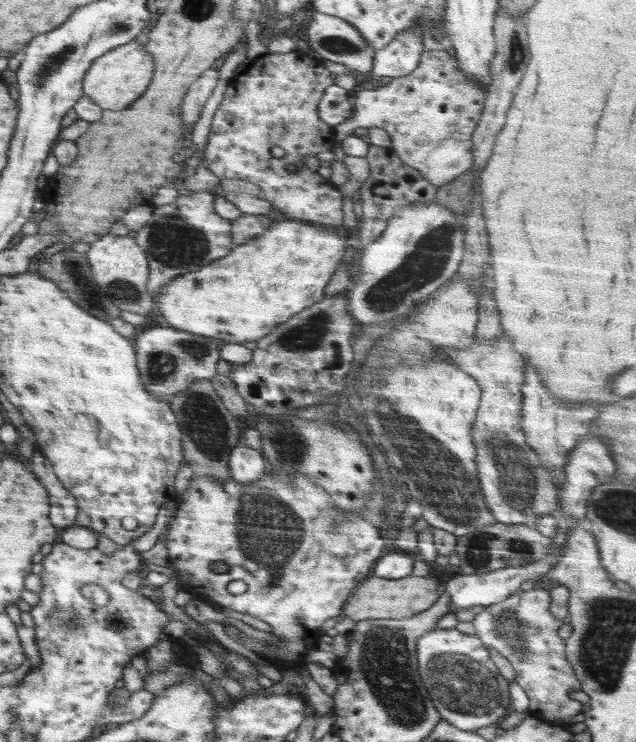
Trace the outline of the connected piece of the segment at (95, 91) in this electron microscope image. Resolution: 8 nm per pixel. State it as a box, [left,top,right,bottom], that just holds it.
[83,40,155,110]

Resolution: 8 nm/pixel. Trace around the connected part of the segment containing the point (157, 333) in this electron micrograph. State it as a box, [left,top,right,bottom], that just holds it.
[133,323,221,400]

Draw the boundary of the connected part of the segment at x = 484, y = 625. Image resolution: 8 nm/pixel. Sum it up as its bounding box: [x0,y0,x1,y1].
[472,588,583,724]

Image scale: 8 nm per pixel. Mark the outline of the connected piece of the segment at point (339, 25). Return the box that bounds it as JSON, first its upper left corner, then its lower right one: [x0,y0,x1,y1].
[308,11,374,77]

